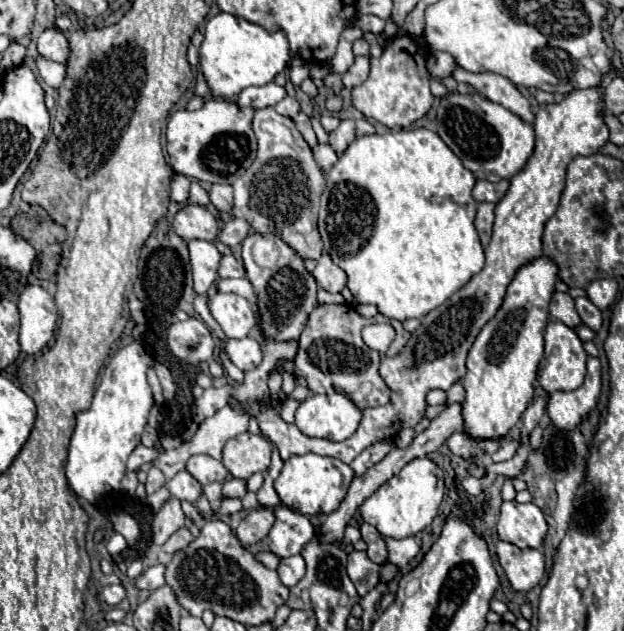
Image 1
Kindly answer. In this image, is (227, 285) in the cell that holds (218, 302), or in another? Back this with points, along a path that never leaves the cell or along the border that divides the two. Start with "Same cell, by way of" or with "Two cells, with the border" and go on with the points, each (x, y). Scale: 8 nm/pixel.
Two cells, with the border (215, 289), (222, 291), (223, 293), (236, 293), (237, 295), (244, 297), (251, 304), (252, 310), (254, 311), (254, 314), (257, 316)

